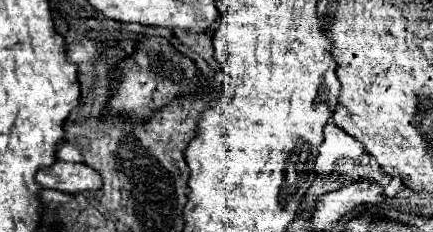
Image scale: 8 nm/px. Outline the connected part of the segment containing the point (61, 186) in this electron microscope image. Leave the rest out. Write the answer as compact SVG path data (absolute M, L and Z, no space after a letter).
M59 159L53 165L39 169L35 179L43 187L65 193L95 191L101 183L99 175L95 175L95 171L91 171L91 167L87 167L85 163L67 163Z

